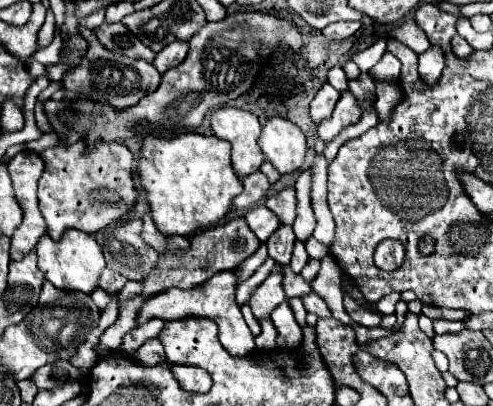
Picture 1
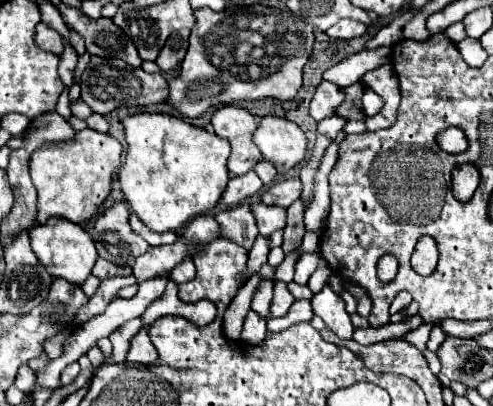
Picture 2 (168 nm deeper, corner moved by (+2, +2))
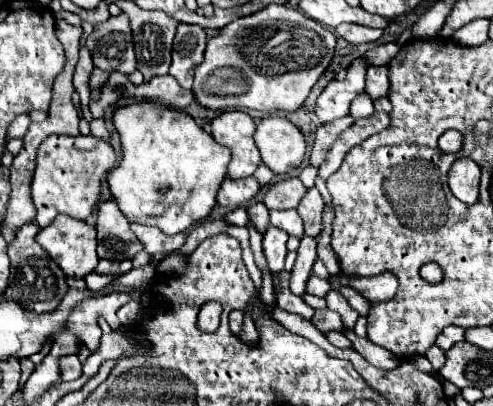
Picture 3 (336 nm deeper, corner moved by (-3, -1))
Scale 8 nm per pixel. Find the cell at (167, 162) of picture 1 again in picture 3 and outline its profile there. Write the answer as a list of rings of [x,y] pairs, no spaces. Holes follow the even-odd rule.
[[[138,102],[116,108],[112,122],[120,134],[122,158],[108,172],[106,180],[120,212],[128,218],[128,222],[156,226],[166,234],[178,234],[190,230],[198,220],[210,214],[230,162],[230,150],[226,146],[218,144],[210,134],[206,134],[190,114],[158,102]]]

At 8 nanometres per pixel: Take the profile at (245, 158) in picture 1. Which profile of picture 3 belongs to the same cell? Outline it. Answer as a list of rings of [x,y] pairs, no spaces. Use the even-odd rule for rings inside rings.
[[[240,110],[224,112],[212,120],[212,138],[228,146],[232,152],[232,160],[228,164],[228,178],[240,179],[252,176],[252,172],[260,166],[260,152],[254,144],[254,120]]]

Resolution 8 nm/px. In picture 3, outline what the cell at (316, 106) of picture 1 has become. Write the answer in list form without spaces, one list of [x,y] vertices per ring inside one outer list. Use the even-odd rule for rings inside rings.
[[[356,58],[348,68],[348,74],[344,82],[332,80],[320,94],[316,102],[316,114],[320,122],[332,122],[350,112],[350,102],[364,90],[364,74],[366,74],[366,64],[364,58]]]

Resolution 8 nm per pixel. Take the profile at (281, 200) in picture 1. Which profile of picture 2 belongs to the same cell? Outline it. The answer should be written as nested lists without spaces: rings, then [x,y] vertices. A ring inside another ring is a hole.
[[[293,177],[293,179],[285,179],[285,181],[279,181],[279,183],[273,183],[261,195],[261,203],[289,207],[291,203],[299,199],[299,195],[301,195],[301,181],[297,177]]]

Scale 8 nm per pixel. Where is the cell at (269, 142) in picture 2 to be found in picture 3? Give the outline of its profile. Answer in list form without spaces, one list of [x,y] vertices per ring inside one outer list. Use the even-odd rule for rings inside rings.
[[[282,116],[262,118],[256,128],[256,146],[262,162],[274,174],[284,174],[298,168],[306,154],[302,132]]]

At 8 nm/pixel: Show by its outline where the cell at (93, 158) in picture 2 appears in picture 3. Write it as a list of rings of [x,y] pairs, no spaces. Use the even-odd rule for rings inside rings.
[[[48,136],[36,152],[36,170],[32,178],[32,202],[36,206],[36,222],[40,228],[46,228],[58,214],[72,216],[76,220],[86,220],[92,214],[100,196],[100,182],[106,178],[108,170],[116,166],[116,154],[106,140],[94,136]]]

